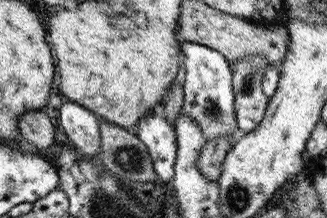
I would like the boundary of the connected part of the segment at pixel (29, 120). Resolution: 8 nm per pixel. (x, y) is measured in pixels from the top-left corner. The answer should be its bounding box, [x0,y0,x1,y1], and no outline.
[17,111,53,149]

